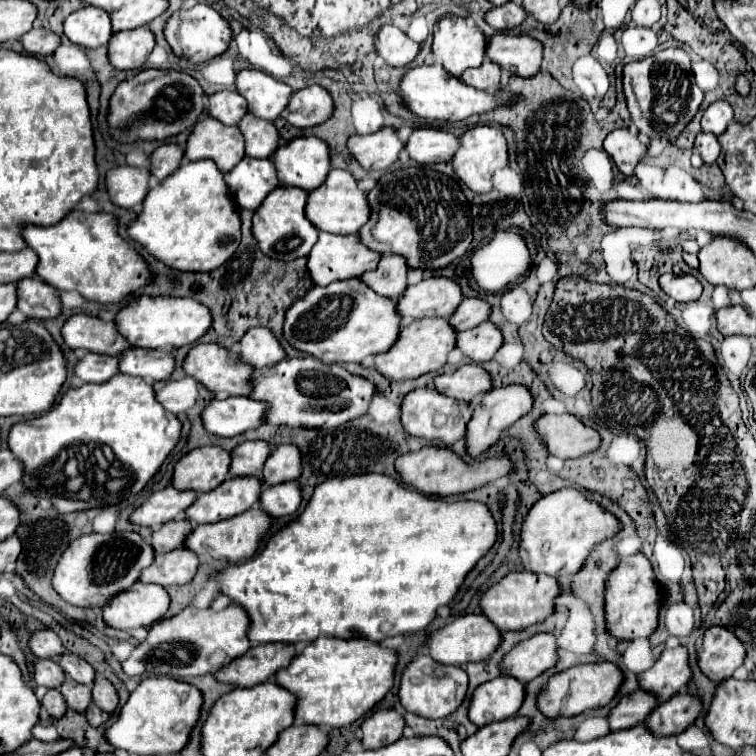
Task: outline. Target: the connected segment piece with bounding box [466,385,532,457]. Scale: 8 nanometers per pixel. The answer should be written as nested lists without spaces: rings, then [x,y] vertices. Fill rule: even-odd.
[[[508,385],[500,389],[492,389],[482,395],[480,403],[474,407],[474,413],[466,427],[466,451],[470,457],[480,457],[484,451],[488,451],[498,439],[504,429],[514,425],[522,415],[526,415],[532,409],[532,395],[524,385]]]

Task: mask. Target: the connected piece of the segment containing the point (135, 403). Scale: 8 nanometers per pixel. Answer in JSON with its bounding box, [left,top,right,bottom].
[8,373,180,513]

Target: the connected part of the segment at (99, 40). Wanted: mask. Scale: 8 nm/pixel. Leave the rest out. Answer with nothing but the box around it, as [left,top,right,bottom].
[64,7,112,49]

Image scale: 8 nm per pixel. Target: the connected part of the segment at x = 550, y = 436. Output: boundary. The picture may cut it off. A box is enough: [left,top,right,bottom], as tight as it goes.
[534,413,600,459]

